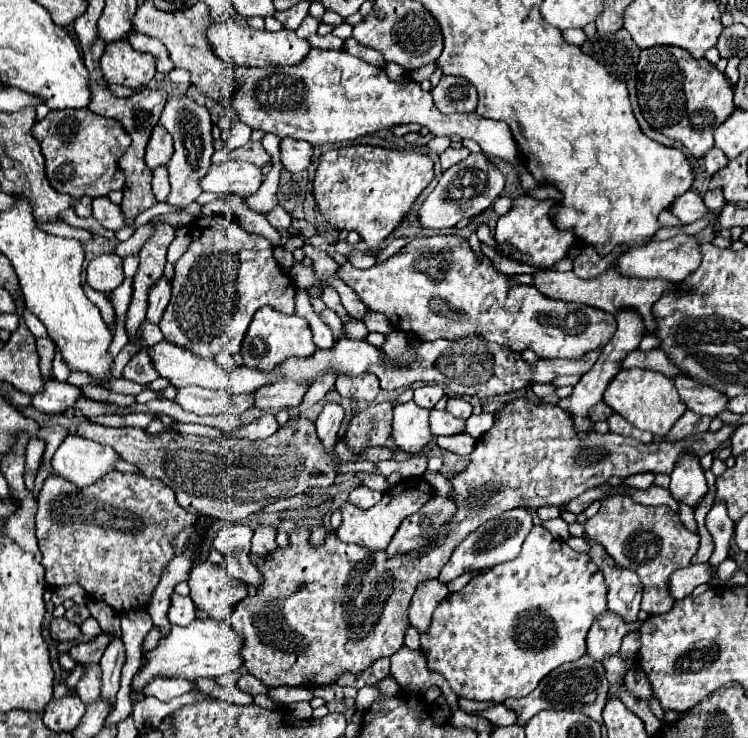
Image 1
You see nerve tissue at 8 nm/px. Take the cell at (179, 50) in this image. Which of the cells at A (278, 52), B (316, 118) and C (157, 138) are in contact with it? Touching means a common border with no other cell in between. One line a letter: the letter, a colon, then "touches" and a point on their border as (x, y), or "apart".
A: touches (214, 47)
B: touches (235, 86)
C: apart

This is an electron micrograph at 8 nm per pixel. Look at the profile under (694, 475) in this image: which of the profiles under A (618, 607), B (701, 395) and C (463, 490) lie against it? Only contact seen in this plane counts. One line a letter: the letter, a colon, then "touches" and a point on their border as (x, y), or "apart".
A: apart
B: apart
C: touches (681, 453)

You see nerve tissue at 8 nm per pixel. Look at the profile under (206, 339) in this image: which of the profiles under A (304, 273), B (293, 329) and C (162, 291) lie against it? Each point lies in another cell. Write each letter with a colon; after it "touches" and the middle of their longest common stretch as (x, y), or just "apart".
A: touches (293, 281)
B: touches (253, 317)
C: touches (168, 303)

